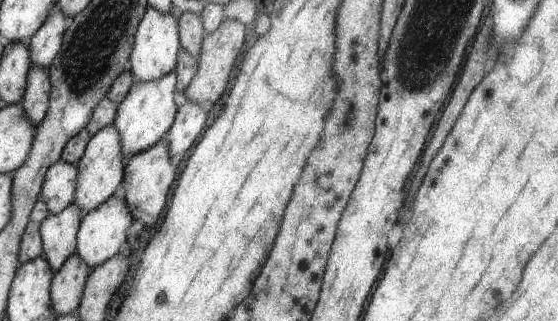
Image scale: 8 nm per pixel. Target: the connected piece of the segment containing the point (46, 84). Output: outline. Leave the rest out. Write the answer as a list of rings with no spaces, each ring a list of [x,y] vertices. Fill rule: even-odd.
[[[33,65],[28,72],[25,93],[20,104],[27,112],[28,118],[36,125],[39,125],[47,114],[50,91],[51,84],[48,70]]]

